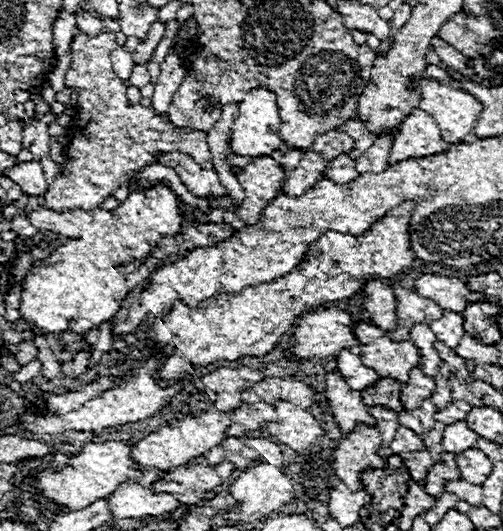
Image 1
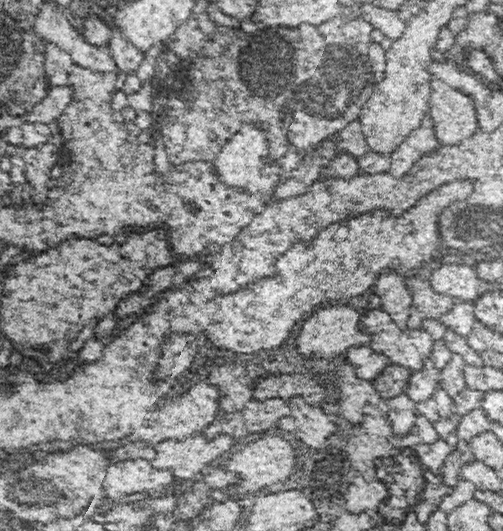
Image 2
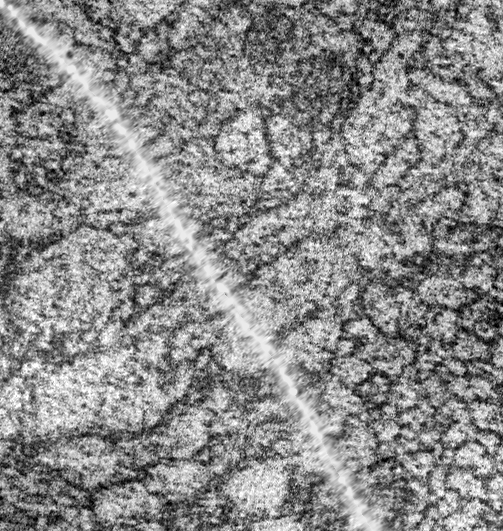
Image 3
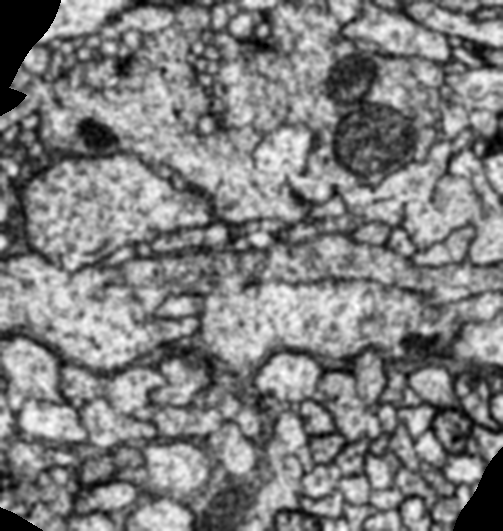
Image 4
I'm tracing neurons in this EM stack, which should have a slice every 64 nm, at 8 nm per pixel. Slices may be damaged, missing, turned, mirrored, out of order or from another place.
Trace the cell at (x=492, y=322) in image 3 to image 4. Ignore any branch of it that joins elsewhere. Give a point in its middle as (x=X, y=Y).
(x=452, y=427)

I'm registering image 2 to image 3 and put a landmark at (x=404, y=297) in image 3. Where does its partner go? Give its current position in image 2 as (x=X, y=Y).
(x=417, y=287)

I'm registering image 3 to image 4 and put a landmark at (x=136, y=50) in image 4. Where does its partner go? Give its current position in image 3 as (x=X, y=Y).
(x=76, y=125)

